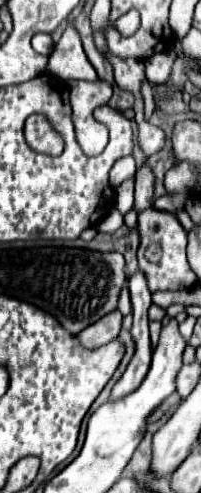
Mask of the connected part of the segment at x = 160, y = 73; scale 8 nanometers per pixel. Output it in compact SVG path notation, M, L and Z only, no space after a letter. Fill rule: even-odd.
M163 51L163 53L155 53L153 57L149 57L145 61L145 75L151 83L163 83L169 73L171 73L171 65L177 57L171 55L171 51Z

